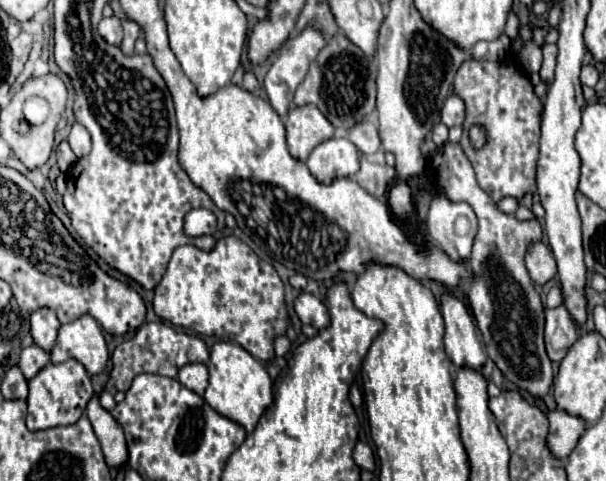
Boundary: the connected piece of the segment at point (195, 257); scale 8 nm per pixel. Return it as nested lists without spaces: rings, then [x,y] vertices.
[[[236,235],[220,239],[212,253],[198,251],[194,245],[182,245],[174,249],[162,281],[154,289],[154,313],[176,327],[194,329],[200,335],[228,337],[262,361],[274,357],[272,343],[278,335],[284,335],[290,323],[284,305],[284,283],[280,281],[276,269],[270,263],[264,263]]]

